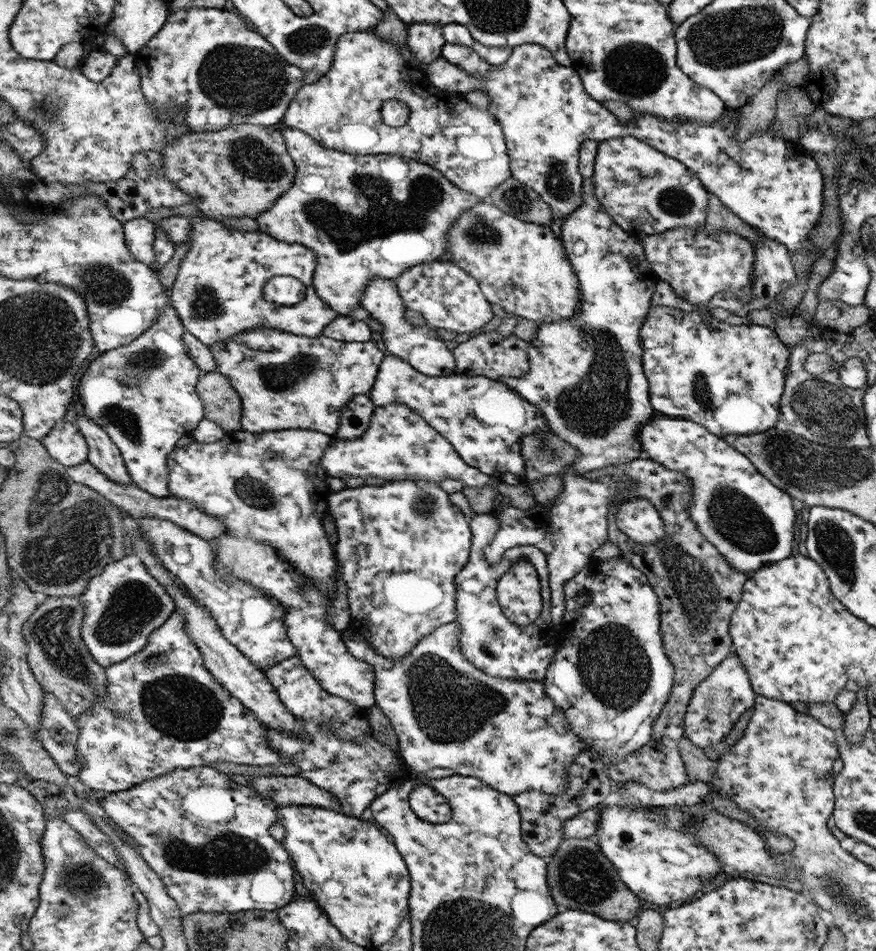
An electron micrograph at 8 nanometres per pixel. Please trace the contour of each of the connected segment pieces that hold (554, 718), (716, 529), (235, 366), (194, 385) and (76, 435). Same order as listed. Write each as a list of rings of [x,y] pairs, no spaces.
[[[456,622],[444,624],[425,636],[405,658],[384,658],[363,639],[362,633],[346,629],[342,639],[352,656],[372,665],[375,672],[375,702],[388,716],[396,736],[402,761],[420,775],[434,768],[452,769],[461,776],[474,776],[492,789],[514,798],[527,791],[560,795],[568,789],[566,769],[587,742],[569,725],[565,712],[548,696],[542,681],[493,677],[476,668],[460,648],[463,630]]]
[[[660,412],[652,415],[652,420],[639,428],[637,439],[643,445],[646,458],[663,464],[668,470],[679,470],[687,476],[693,494],[689,516],[707,540],[720,550],[720,555],[726,556],[732,568],[750,576],[762,567],[782,562],[792,556],[792,530],[796,522],[793,498],[790,493],[772,484],[739,449],[732,448],[723,437],[708,432],[707,428],[695,421],[670,418]]]
[[[268,326],[240,333],[210,348],[218,362],[216,371],[227,376],[242,397],[241,430],[253,433],[308,429],[335,436],[340,427],[342,409],[346,408],[354,396],[369,394],[384,358],[384,353],[372,341],[341,342],[323,335],[308,338]]]
[[[170,303],[168,309],[162,311],[155,326],[140,336],[140,339],[128,347],[103,352],[91,361],[79,384],[79,394],[82,396],[86,415],[103,426],[121,448],[135,484],[158,498],[173,496],[170,455],[175,448],[190,441],[192,431],[200,426],[200,420],[206,418],[203,399],[197,389],[203,372],[191,355],[191,349],[185,340],[187,332],[178,309]]]
[[[60,421],[43,439],[52,456],[65,464],[66,468],[84,464],[89,460],[89,442],[80,427],[72,422]]]

